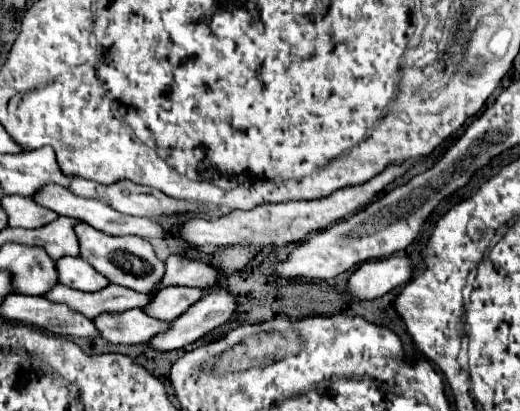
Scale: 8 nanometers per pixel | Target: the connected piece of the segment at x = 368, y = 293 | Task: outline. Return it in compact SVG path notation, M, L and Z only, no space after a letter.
M386 257L360 265L346 283L346 295L354 301L372 301L394 287L404 285L412 275L408 257Z

